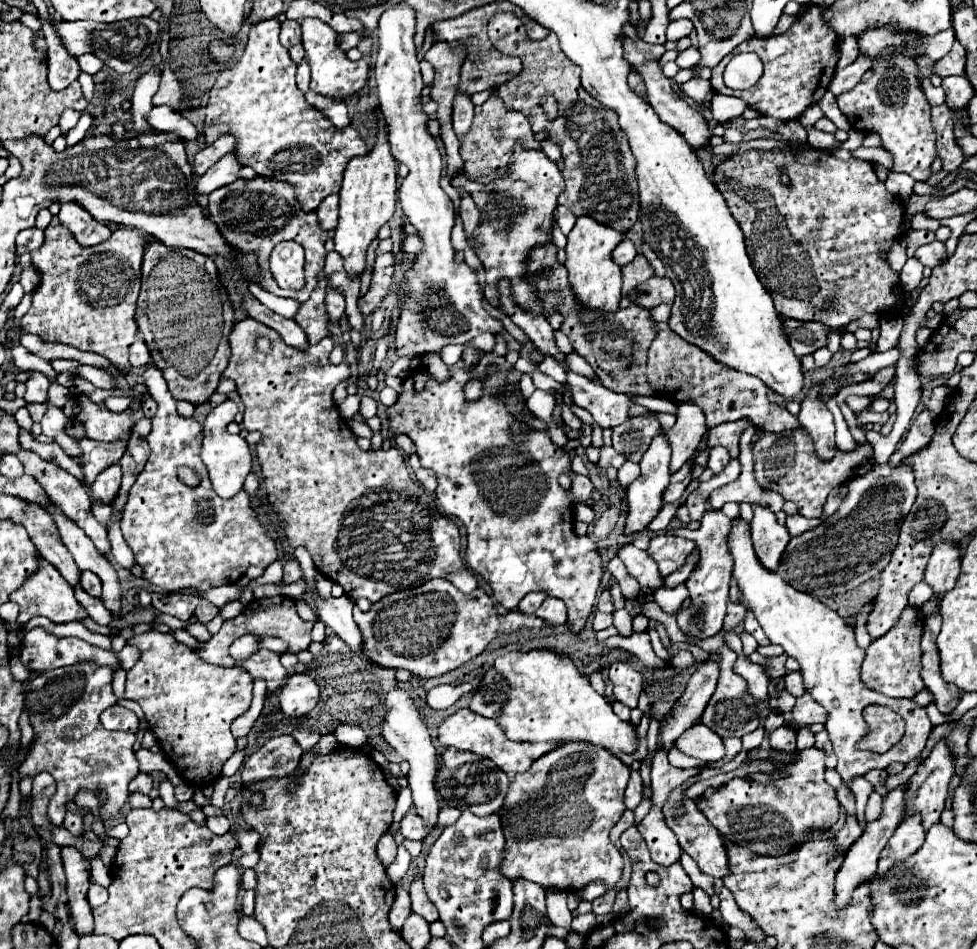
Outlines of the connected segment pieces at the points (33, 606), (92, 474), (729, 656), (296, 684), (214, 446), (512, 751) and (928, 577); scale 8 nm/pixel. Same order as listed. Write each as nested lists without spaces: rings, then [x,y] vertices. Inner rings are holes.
[[[42,559],[40,561],[40,569],[20,589],[16,589],[12,593],[12,601],[16,601],[20,605],[20,615],[18,615],[18,623],[20,625],[24,625],[34,615],[44,615],[44,617],[48,617],[54,623],[82,621],[82,619],[88,617],[84,607],[76,601],[72,585],[64,577],[60,577],[58,569],[52,563],[48,563],[46,559]]]
[[[78,439],[78,445],[82,449],[82,455],[76,457],[76,461],[84,473],[84,485],[92,485],[92,481],[100,471],[118,463],[126,449],[126,445],[120,441],[102,443],[94,439]]]
[[[728,603],[728,613],[726,613],[726,619],[724,619],[722,631],[718,635],[714,635],[714,637],[698,641],[698,645],[704,651],[714,651],[714,653],[720,655],[720,679],[718,679],[718,687],[716,687],[712,699],[708,701],[708,705],[706,705],[704,713],[702,713],[702,723],[706,727],[710,727],[714,733],[718,733],[720,737],[744,737],[746,733],[750,733],[756,727],[760,727],[756,705],[754,705],[752,697],[746,693],[746,681],[740,675],[736,675],[734,669],[732,669],[738,655],[724,641],[724,635],[734,631],[734,627],[746,619],[746,613],[748,611],[746,611],[746,607],[742,603]]]
[[[294,673],[280,691],[280,709],[284,715],[304,717],[314,709],[318,695],[320,689],[314,679],[304,673]]]
[[[226,399],[224,403],[212,407],[212,411],[206,415],[204,431],[202,431],[204,433],[202,461],[208,467],[208,473],[210,473],[210,481],[212,481],[214,491],[220,497],[224,497],[224,499],[234,497],[242,489],[244,479],[246,479],[246,475],[252,469],[252,451],[250,451],[246,439],[242,435],[230,435],[226,431],[226,425],[236,417],[236,413],[238,413],[238,405],[234,401],[230,401],[230,399]]]
[[[458,709],[452,715],[444,717],[440,721],[440,725],[438,725],[438,737],[436,737],[436,741],[438,741],[438,745],[442,749],[456,747],[460,751],[472,751],[476,755],[490,757],[506,773],[524,773],[532,765],[532,761],[536,761],[540,755],[544,755],[550,749],[554,749],[556,745],[560,745],[560,741],[552,743],[552,745],[544,745],[544,743],[528,745],[528,743],[510,741],[508,737],[504,737],[504,731],[500,729],[500,725],[494,719],[484,719],[478,713],[472,713],[470,709]]]
[[[944,543],[944,545],[936,545],[936,549],[932,551],[932,557],[928,561],[926,573],[924,573],[924,581],[932,587],[932,597],[920,607],[922,615],[930,617],[936,613],[940,599],[954,587],[956,577],[960,573],[960,551],[958,545],[954,543]]]

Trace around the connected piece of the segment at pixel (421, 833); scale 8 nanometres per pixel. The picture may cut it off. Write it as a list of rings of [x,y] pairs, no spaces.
[[[408,813],[402,821],[400,821],[400,831],[406,839],[418,839],[422,841],[428,833],[432,833],[432,829],[428,829],[426,821],[414,813]]]

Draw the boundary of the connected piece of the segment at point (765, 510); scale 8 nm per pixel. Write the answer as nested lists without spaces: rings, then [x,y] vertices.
[[[752,503],[754,519],[750,523],[754,551],[758,559],[766,565],[766,569],[776,571],[780,553],[784,551],[784,545],[790,541],[790,533],[784,525],[776,521],[776,515],[770,511],[768,505]]]

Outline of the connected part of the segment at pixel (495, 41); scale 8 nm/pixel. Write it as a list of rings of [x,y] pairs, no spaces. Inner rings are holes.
[[[498,13],[488,23],[488,37],[492,45],[502,55],[514,55],[522,59],[522,71],[508,81],[498,85],[498,95],[504,99],[508,109],[522,111],[534,133],[548,131],[548,141],[562,149],[564,157],[564,181],[566,187],[558,197],[558,205],[568,207],[574,215],[588,215],[614,229],[628,231],[638,219],[636,201],[636,177],[634,161],[620,127],[616,125],[616,115],[608,113],[596,99],[592,99],[580,85],[580,67],[572,63],[560,49],[558,37],[550,33],[542,41],[530,41],[524,25],[512,13]],[[544,95],[556,95],[558,117],[548,119],[542,109],[540,99]]]

